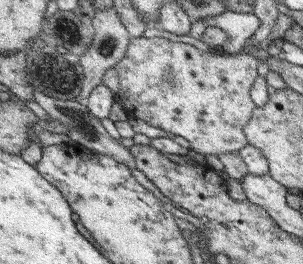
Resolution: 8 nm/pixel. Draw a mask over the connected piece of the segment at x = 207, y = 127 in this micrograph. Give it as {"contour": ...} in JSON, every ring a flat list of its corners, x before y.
{"contour":[[132,38,124,55,124,58,115,66,115,70,118,74,120,88,118,93,115,95,116,102,118,102,129,116,140,118,147,124,152,125,156,128,161,128,168,133,172,133,178,136,182,136,184,140,189,142,188,150,193,150,198,154,202,154,207,158,214,159,214,156,220,156,226,152,239,151,248,144,245,131,243,126,250,121,251,115,254,112,254,104,250,100,250,86,252,86,252,80,256,78,256,60,252,56,244,56,244,53,240,52,240,56,234,53,206,53,190,44,182,42,172,42,166,38]]}

